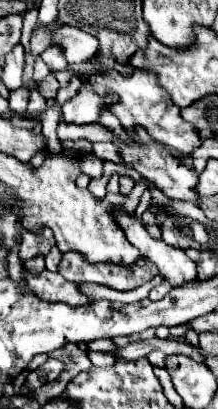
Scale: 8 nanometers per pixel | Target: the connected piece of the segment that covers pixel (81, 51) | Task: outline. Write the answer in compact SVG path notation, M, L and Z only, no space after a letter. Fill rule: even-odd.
M63 25L55 33L53 43L61 45L65 49L69 65L83 63L87 57L91 57L91 55L95 55L95 51L99 51L99 41L93 35L87 35L87 31L79 29L79 27L69 27L69 25Z

